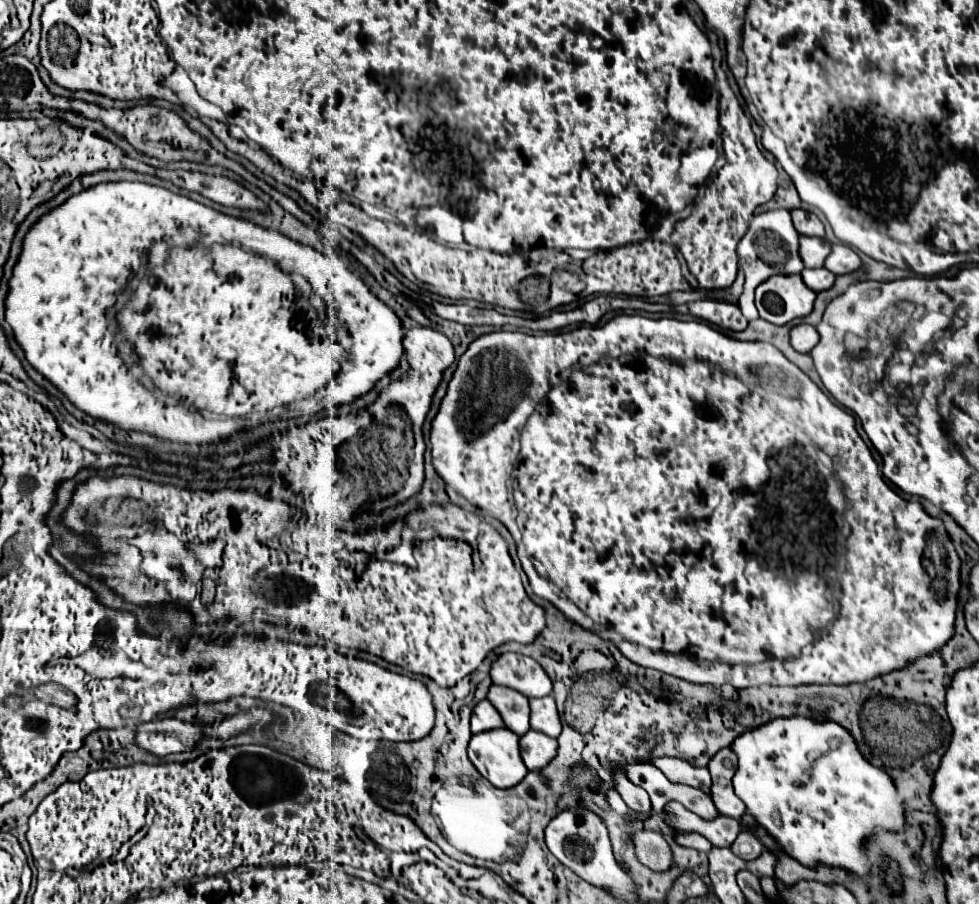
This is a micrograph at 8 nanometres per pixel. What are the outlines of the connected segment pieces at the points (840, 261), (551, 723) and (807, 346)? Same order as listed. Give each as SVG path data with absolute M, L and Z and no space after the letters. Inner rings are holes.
M832 244L832 252L826 258L824 266L830 272L834 272L836 276L840 276L840 274L848 274L848 272L858 270L860 268L860 258L858 258L858 254L850 246L846 246L846 244Z
M552 696L530 700L530 710L532 710L532 720L530 720L532 730L538 730L550 738L560 736L562 724L560 724L560 716Z
M796 324L790 330L790 344L798 352L810 352L818 344L818 330L810 324Z

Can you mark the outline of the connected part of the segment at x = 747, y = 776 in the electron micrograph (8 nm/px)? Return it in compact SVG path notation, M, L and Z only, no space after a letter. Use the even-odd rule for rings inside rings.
M798 716L774 718L766 724L768 734L764 726L758 726L750 732L746 730L746 734L740 734L730 746L738 758L738 768L734 774L734 792L746 804L746 812L762 828L768 830L768 834L778 842L784 854L788 854L802 866L816 870L822 864L828 868L842 868L858 876L868 876L870 872L870 862L866 854L868 838L878 830L898 834L908 828L904 800L898 794L890 774L886 774L882 768L866 766L866 762L858 758L860 754L856 754L860 750L850 732L830 720L818 722L814 718ZM809 816L826 816L826 819L821 821Z

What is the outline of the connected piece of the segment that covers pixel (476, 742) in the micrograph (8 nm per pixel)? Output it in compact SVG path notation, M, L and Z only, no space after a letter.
M508 728L488 730L488 732L472 736L470 746L468 746L468 756L470 756L472 764L476 766L476 770L488 782L492 782L496 788L512 788L528 774L528 770L520 758L520 744L518 742L520 742L520 736Z

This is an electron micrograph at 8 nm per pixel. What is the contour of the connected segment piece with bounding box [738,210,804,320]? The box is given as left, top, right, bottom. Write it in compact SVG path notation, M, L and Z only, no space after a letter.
M770 210L764 214L758 214L752 218L748 232L738 244L738 256L740 256L740 266L744 270L746 282L744 282L744 292L738 300L738 306L746 320L758 318L758 310L754 306L754 290L762 280L774 276L774 274L800 274L804 270L802 258L798 254L798 232L792 226L790 212L788 210Z

